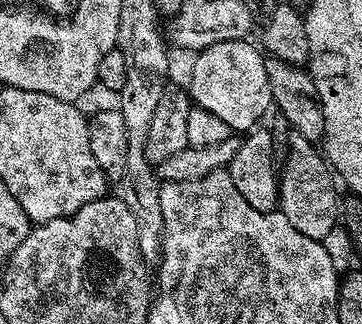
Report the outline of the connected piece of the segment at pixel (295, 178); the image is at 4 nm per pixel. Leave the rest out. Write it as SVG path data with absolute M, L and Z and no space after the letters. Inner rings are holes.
M291 136L289 146L288 164L285 165L278 177L279 203L278 211L289 218L289 223L305 238L323 242L327 235L335 228L339 220L339 196L335 193L336 177L325 159L324 153L319 152L312 141L306 140L303 136ZM332 176L332 177L331 177Z

